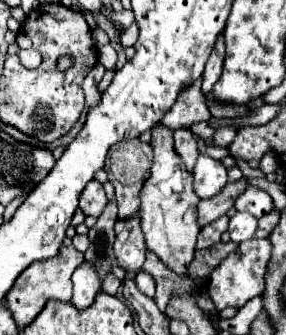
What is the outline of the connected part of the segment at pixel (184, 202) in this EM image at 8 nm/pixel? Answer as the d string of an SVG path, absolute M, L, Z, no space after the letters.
M164 126L152 128L152 148L154 148L154 164L148 180L144 182L140 194L140 212L142 212L142 230L146 236L146 246L154 252L172 272L178 276L186 276L188 266L196 252L196 236L200 232L196 204L200 198L192 188L192 174L184 168L182 158L174 152L172 130Z

